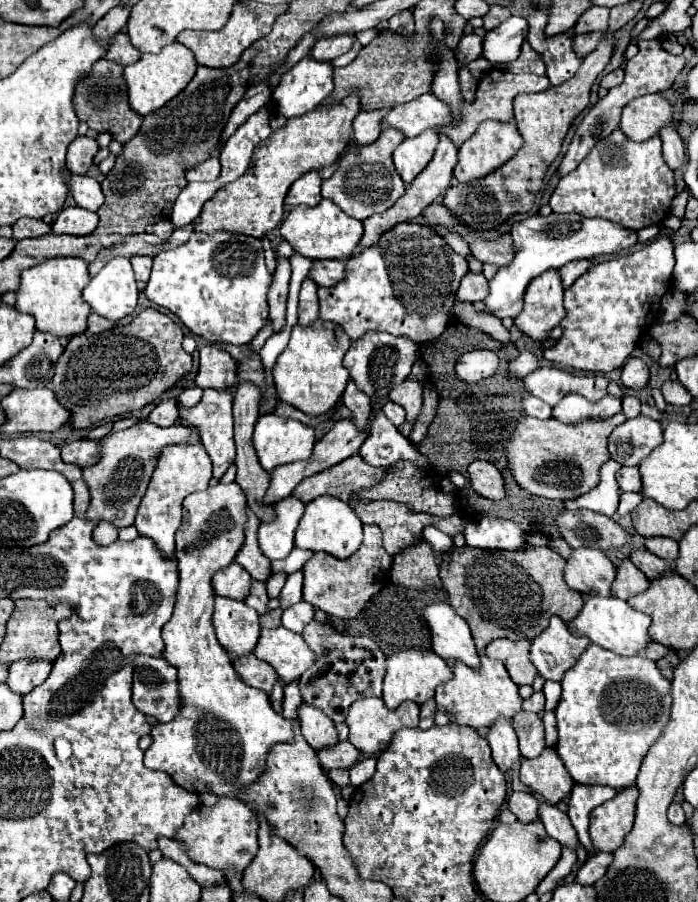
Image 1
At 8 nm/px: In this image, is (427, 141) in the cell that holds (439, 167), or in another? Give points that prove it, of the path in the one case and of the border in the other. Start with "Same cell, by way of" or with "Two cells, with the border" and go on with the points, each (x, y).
Two cells, with the border (407, 186), (415, 180), (415, 177), (433, 159), (439, 144), (439, 134)

